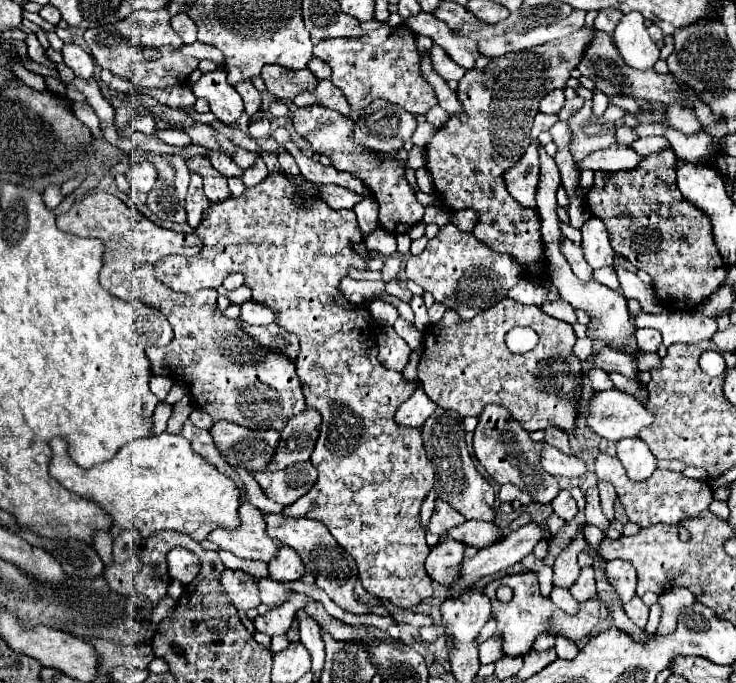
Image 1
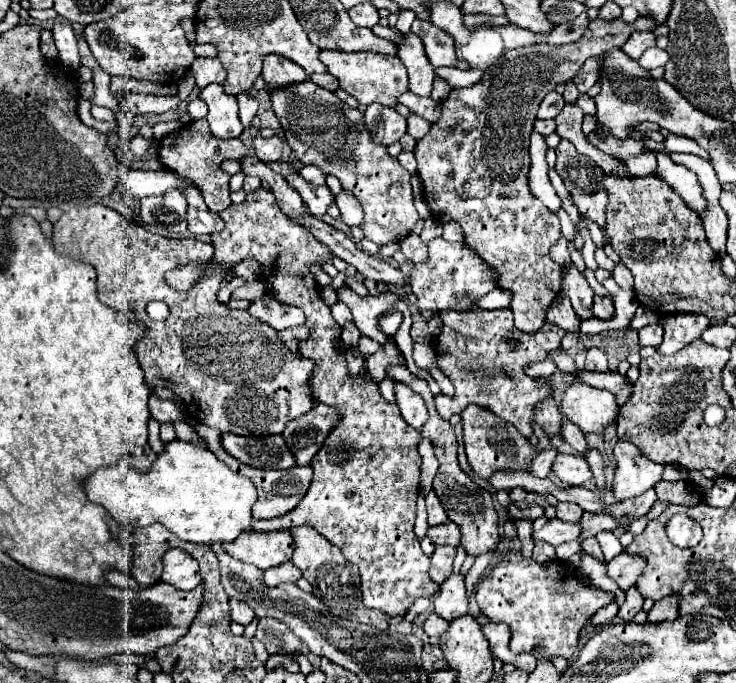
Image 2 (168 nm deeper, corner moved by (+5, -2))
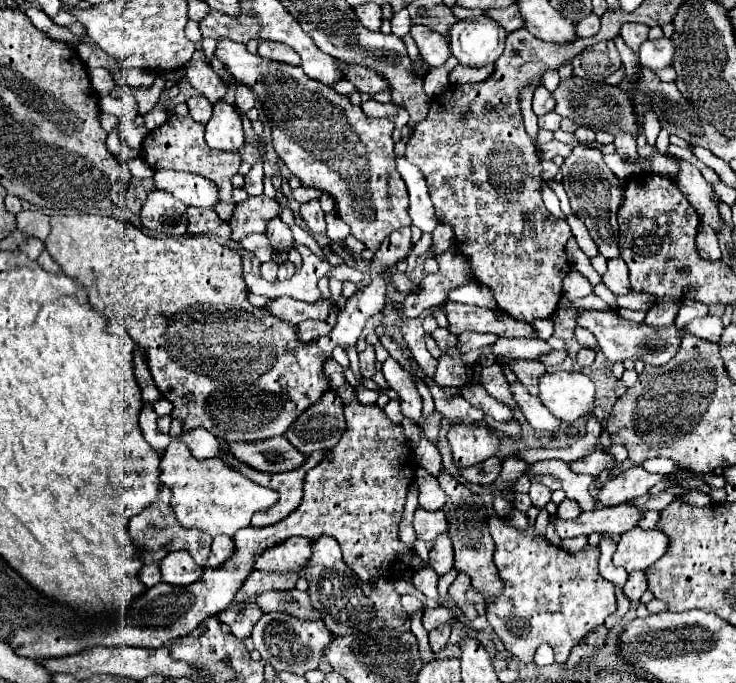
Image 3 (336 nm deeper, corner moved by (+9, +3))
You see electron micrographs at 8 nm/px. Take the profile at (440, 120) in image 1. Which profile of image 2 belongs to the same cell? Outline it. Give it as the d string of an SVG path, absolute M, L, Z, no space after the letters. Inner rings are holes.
M402 93L398 97L398 103L406 105L410 111L414 111L416 115L422 115L424 119L428 119L430 123L434 123L440 117L440 105L436 101L432 101L430 97L416 97L412 93Z

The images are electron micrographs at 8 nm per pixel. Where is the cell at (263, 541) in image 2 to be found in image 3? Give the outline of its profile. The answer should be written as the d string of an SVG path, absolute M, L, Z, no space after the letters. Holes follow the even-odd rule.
M292 536L276 546L270 546L262 554L256 556L254 568L266 570L266 572L290 572L290 570L302 570L304 562L310 558L310 540Z

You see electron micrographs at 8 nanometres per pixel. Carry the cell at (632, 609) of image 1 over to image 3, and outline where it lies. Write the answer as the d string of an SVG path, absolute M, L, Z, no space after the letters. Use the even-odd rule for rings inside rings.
M632 572L628 576L628 582L624 584L624 594L630 602L638 602L640 596L646 592L646 576L644 572Z

